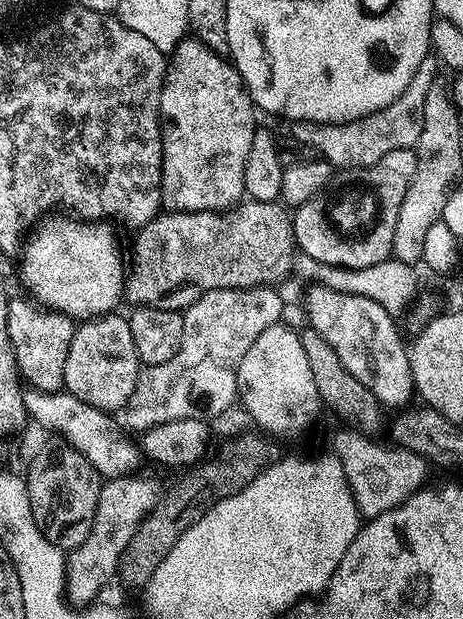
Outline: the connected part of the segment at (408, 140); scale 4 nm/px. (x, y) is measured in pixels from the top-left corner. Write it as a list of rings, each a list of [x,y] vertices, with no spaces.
[[[436,55],[426,56],[425,61],[415,70],[415,78],[407,82],[407,90],[391,102],[391,106],[383,106],[383,110],[375,110],[375,114],[367,114],[355,122],[346,124],[312,124],[310,120],[298,120],[292,125],[293,136],[301,144],[314,148],[320,159],[326,160],[337,170],[356,170],[370,168],[379,158],[391,154],[391,150],[404,148],[416,149],[419,134],[423,134],[423,106],[427,99],[427,90],[438,79],[439,61]]]

